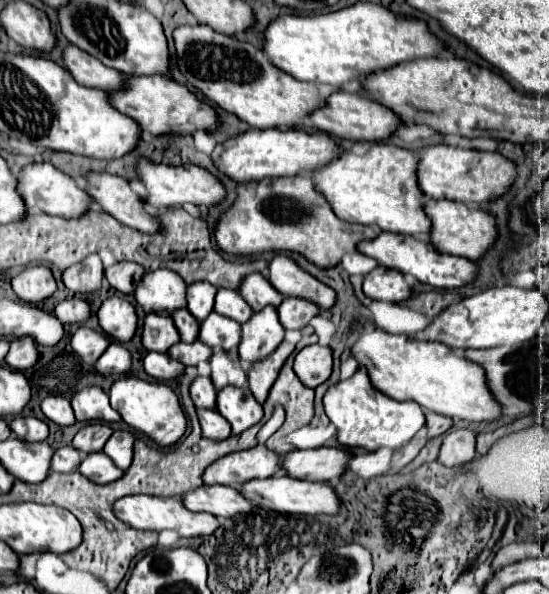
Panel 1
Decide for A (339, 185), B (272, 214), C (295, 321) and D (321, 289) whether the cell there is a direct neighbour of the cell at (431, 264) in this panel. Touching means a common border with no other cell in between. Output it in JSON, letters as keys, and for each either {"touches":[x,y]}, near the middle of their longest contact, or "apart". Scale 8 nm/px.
{"A":{"touches":[403,233]},"B":{"touches":[365,238]},"C":"apart","D":"apart"}

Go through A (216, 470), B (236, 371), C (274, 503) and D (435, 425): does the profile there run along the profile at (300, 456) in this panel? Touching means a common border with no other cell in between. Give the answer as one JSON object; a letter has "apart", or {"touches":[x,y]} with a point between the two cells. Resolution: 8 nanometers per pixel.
{"A":{"touches":[278,463]},"B":"apart","C":{"touches":[305,479]},"D":"apart"}

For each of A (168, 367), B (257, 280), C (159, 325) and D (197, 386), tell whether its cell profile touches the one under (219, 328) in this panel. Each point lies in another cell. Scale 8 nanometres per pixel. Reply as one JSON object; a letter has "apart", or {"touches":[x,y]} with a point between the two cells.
{"A":"apart","B":"apart","C":"apart","D":"apart"}

